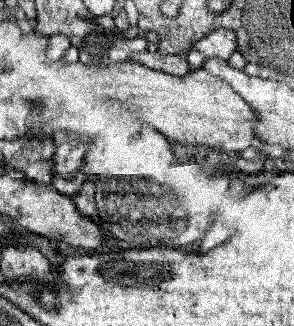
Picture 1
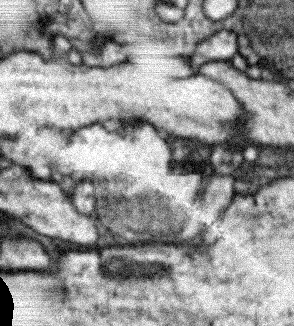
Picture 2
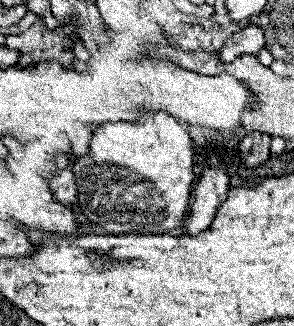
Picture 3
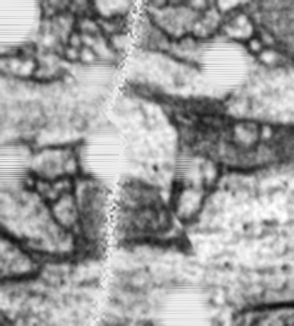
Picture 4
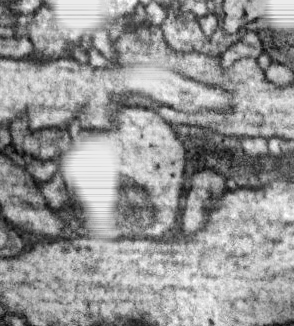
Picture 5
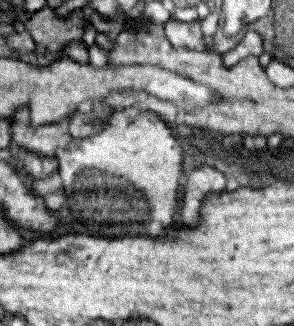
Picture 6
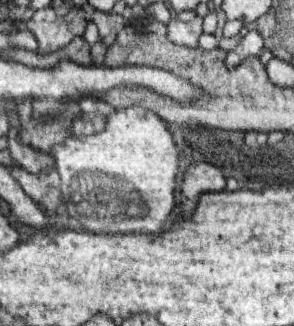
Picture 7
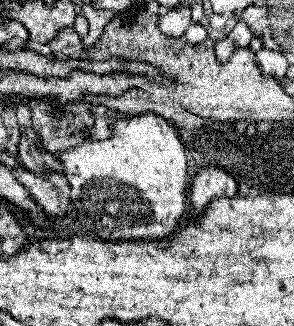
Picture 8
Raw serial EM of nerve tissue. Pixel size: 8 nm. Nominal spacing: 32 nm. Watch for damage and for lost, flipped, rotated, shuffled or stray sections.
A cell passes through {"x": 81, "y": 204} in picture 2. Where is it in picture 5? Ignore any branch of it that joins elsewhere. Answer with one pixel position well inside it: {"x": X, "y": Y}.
{"x": 56, "y": 191}

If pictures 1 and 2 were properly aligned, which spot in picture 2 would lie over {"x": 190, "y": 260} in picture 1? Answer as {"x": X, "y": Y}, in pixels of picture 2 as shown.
{"x": 190, "y": 257}

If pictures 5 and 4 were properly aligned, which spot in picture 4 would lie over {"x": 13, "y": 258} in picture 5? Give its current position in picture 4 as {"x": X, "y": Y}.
{"x": 21, "y": 276}

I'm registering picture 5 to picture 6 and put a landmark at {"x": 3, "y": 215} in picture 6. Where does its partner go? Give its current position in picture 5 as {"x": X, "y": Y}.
{"x": 3, "y": 215}

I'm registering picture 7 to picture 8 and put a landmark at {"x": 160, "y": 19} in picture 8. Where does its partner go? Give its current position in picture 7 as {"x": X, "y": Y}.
{"x": 172, "y": 26}

